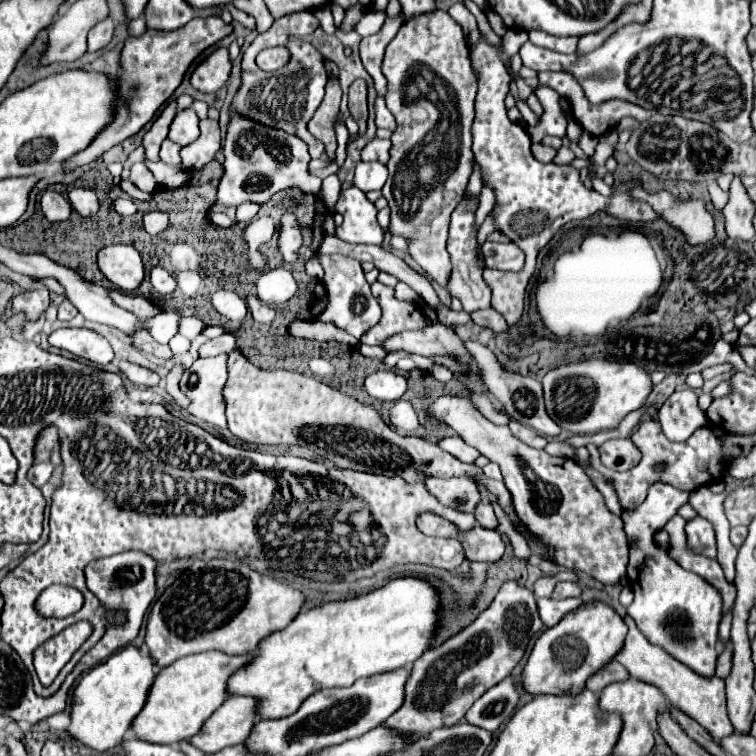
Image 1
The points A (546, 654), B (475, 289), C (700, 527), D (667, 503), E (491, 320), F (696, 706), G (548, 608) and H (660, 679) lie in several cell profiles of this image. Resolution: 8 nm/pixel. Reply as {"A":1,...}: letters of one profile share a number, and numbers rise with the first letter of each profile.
{"A":1,"B":2,"C":3,"D":4,"E":5,"F":6,"G":7,"H":6}

